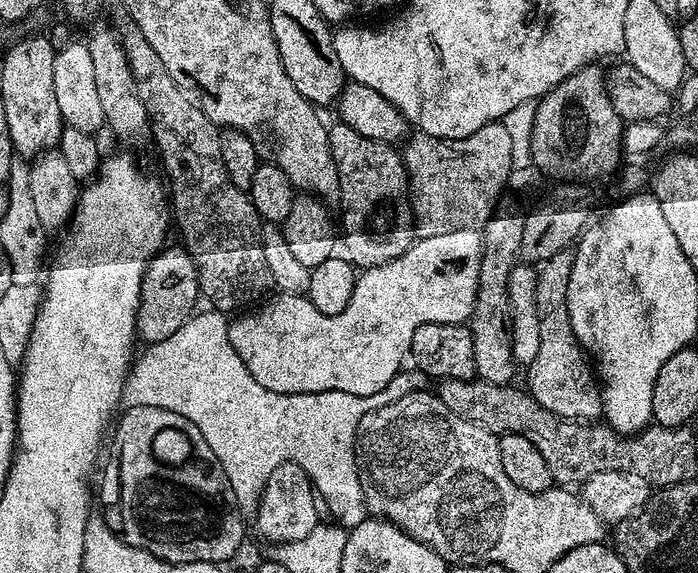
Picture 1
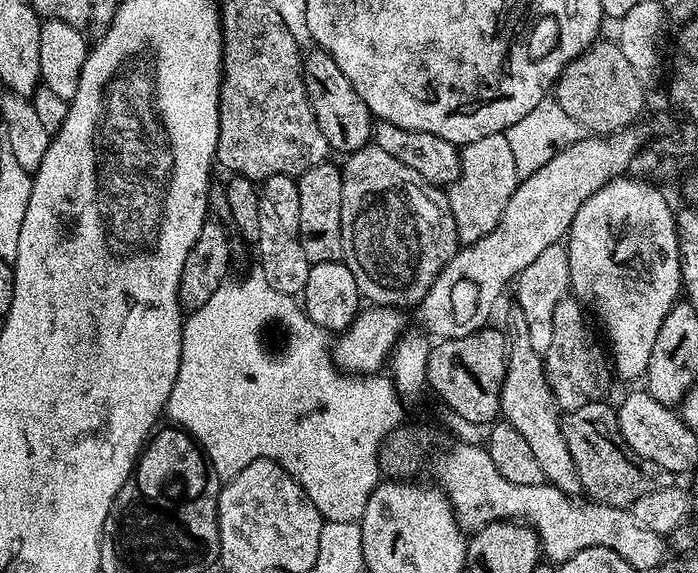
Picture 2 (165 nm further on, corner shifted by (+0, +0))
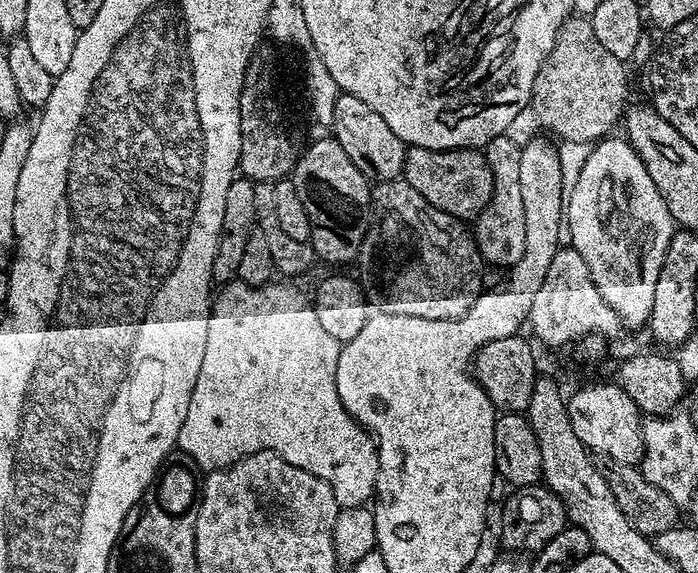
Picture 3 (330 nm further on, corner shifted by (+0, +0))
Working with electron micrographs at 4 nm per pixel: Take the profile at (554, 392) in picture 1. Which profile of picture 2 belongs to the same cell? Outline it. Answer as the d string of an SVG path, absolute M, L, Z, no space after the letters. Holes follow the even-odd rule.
M571 294L562 297L558 306L554 306L554 334L550 337L550 350L542 355L548 385L557 404L564 410L581 408L595 400L604 400L608 387L614 381L609 357L602 344L600 349L599 342L592 337L587 319L589 317L584 305Z

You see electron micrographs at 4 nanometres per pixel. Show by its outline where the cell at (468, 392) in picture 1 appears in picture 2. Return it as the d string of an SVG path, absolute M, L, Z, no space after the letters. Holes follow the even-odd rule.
M595 400L581 408L565 411L560 426L566 450L570 450L570 458L574 460L581 489L585 493L588 491L595 503L628 508L640 496L674 484L673 473L654 462L630 455L629 449L622 443L617 413L608 402Z

